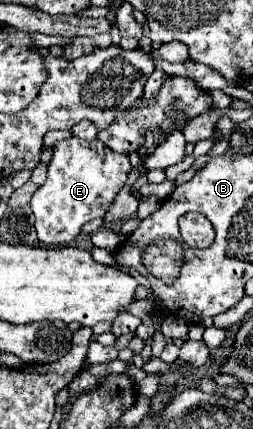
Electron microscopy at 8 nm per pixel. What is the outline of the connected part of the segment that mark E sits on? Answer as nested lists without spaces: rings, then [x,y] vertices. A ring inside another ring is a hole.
[[[71,136],[57,142],[47,168],[47,182],[37,188],[31,198],[39,242],[45,246],[65,246],[73,242],[87,222],[103,218],[111,210],[113,200],[123,188],[129,170],[129,156],[121,156],[119,152],[105,148],[105,144],[101,144],[97,138],[81,140]]]

